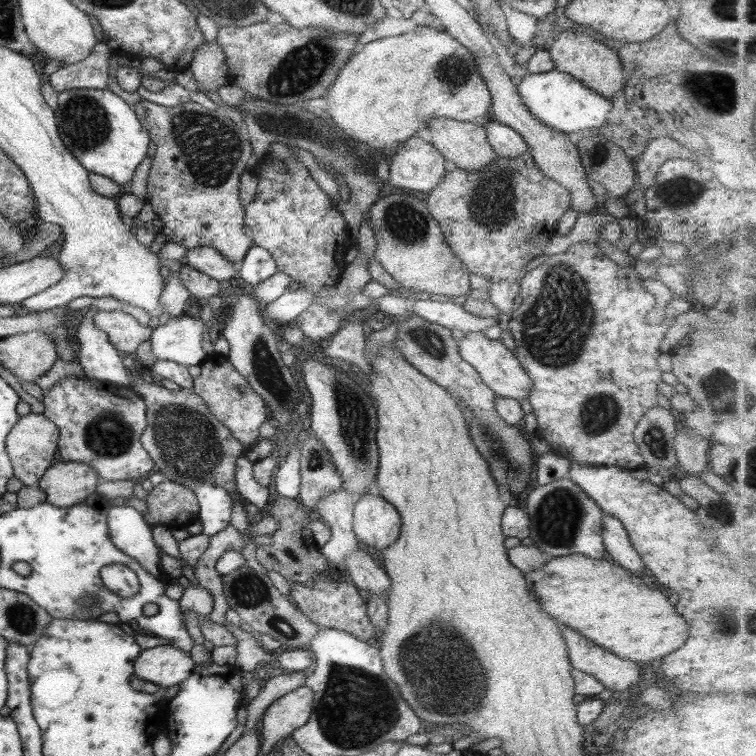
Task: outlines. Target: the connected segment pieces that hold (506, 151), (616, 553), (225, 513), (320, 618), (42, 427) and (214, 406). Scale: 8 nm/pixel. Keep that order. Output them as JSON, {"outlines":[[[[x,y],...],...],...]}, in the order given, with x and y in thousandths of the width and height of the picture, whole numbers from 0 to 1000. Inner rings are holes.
{"outlines":[[[[643,157],[638,163],[643,172],[644,188],[657,208],[684,210],[698,198],[689,180],[672,167],[649,157]]],[[[799,680],[796,685],[796,716],[803,733],[812,743],[833,759],[848,759],[851,746],[847,733],[835,722],[828,701],[819,687],[807,680]]],[[[267,640],[255,648],[262,664],[265,705],[279,710],[304,690],[306,665],[299,648],[283,640]]],[[[421,759],[413,775],[384,771],[381,790],[392,803],[417,827],[427,831],[451,833],[475,848],[484,849],[496,836],[484,813],[484,788],[475,783],[470,774],[446,770],[438,763]]],[[[37,546],[24,552],[7,583],[7,595],[16,616],[17,630],[32,643],[49,643],[50,635],[70,611],[75,581],[77,567],[54,546]]],[[[280,466],[265,479],[265,495],[254,503],[254,517],[266,525],[276,545],[303,569],[306,577],[320,590],[332,593],[343,575],[343,565],[356,554],[348,529],[327,504],[306,484],[300,471]]]]}

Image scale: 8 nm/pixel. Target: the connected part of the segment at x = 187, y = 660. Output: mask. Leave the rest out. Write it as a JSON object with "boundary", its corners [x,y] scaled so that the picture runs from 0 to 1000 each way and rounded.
{"boundary":[[[221,853],[185,860],[175,892],[192,902],[206,905],[210,917],[214,917],[214,913],[250,897],[258,885],[250,865]]]}

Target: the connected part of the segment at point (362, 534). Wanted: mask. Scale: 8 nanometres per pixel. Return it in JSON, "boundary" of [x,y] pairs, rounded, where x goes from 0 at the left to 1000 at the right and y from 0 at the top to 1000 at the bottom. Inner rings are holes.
{"boundary":[[[483,652],[468,665],[466,702],[475,716],[505,729],[529,708],[528,681],[501,655]]]}

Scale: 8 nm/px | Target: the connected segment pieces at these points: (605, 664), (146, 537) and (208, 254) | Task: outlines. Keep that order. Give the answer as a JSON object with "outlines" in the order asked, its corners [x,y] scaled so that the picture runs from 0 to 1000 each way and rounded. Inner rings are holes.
{"outlines":[[[[742,828],[741,841],[747,849],[757,885],[780,892],[812,917],[837,921],[845,902],[845,884],[837,876],[800,862],[753,829]]],[[[169,668],[144,669],[140,700],[149,722],[184,745],[205,765],[220,765],[212,745],[213,728],[202,717],[188,679]]],[[[265,324],[261,328],[247,331],[241,347],[272,362],[287,374],[303,370],[311,361],[306,353],[307,347],[295,341],[278,324]]]]}

